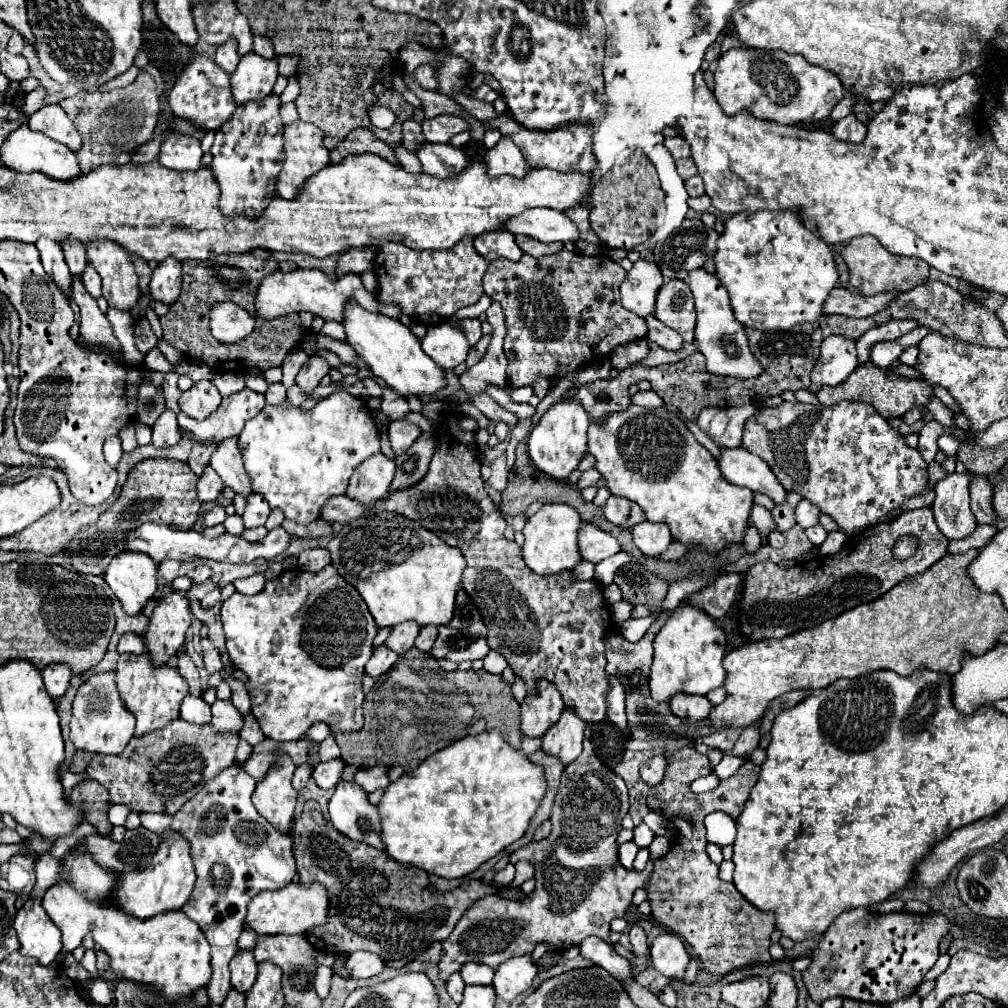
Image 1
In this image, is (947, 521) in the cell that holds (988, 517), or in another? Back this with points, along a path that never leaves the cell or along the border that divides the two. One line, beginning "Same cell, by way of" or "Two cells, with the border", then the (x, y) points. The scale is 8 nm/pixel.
Two cells, with the border (971, 474), (971, 483), (969, 484), (969, 504), (971, 505), (972, 513), (976, 516), (977, 522), (979, 524)

